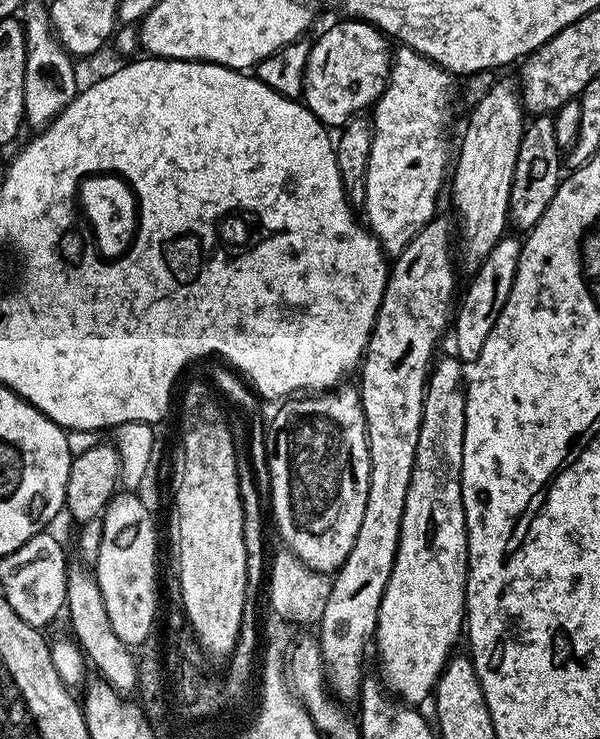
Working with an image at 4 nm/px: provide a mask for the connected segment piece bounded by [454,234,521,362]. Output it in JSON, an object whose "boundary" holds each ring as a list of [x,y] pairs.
{"boundary":[[[506,234],[486,254],[480,267],[471,273],[472,281],[468,289],[463,289],[454,312],[454,332],[456,328],[455,355],[461,361],[471,362],[482,354],[482,346],[486,346],[486,338],[490,338],[490,330],[494,330],[494,322],[498,322],[498,314],[502,314],[502,306],[506,306],[506,298],[510,298],[510,290],[514,286],[514,278],[518,270],[521,241],[515,240],[512,234]]]}

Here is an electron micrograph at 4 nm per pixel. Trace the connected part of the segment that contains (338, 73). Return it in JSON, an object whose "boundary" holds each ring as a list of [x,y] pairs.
{"boundary":[[[340,18],[337,24],[332,24],[317,40],[311,41],[312,49],[310,58],[306,62],[306,74],[304,75],[303,103],[326,126],[344,126],[357,114],[371,109],[384,93],[384,87],[388,85],[388,77],[392,75],[393,49],[390,47],[389,37],[380,29],[364,20],[355,18]]]}

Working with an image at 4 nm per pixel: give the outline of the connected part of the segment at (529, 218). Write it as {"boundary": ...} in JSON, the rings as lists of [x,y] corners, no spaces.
{"boundary":[[[532,116],[524,126],[518,162],[514,165],[514,182],[510,186],[508,219],[513,229],[531,230],[538,218],[546,214],[546,206],[550,206],[562,179],[560,164],[562,168],[562,149],[558,146],[558,138],[554,138],[553,117]]]}

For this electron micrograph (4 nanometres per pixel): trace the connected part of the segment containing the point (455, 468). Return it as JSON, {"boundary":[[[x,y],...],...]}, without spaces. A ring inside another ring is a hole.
{"boundary":[[[441,355],[435,361],[428,377],[428,387],[424,389],[424,405],[422,406],[422,426],[418,430],[418,446],[416,447],[416,457],[414,458],[414,470],[410,474],[410,486],[406,490],[406,510],[402,510],[402,526],[400,527],[400,537],[396,543],[396,557],[394,558],[394,570],[386,582],[386,590],[382,594],[380,603],[380,613],[374,633],[374,648],[380,651],[380,672],[383,683],[389,693],[395,694],[403,703],[413,706],[420,706],[424,699],[433,695],[436,683],[444,672],[444,667],[454,655],[452,647],[456,644],[456,639],[461,639],[462,629],[466,624],[466,609],[464,606],[464,586],[468,582],[468,531],[464,521],[464,503],[462,502],[462,486],[460,485],[460,475],[462,474],[462,442],[466,434],[466,398],[464,390],[466,387],[466,368],[455,355]]]}

